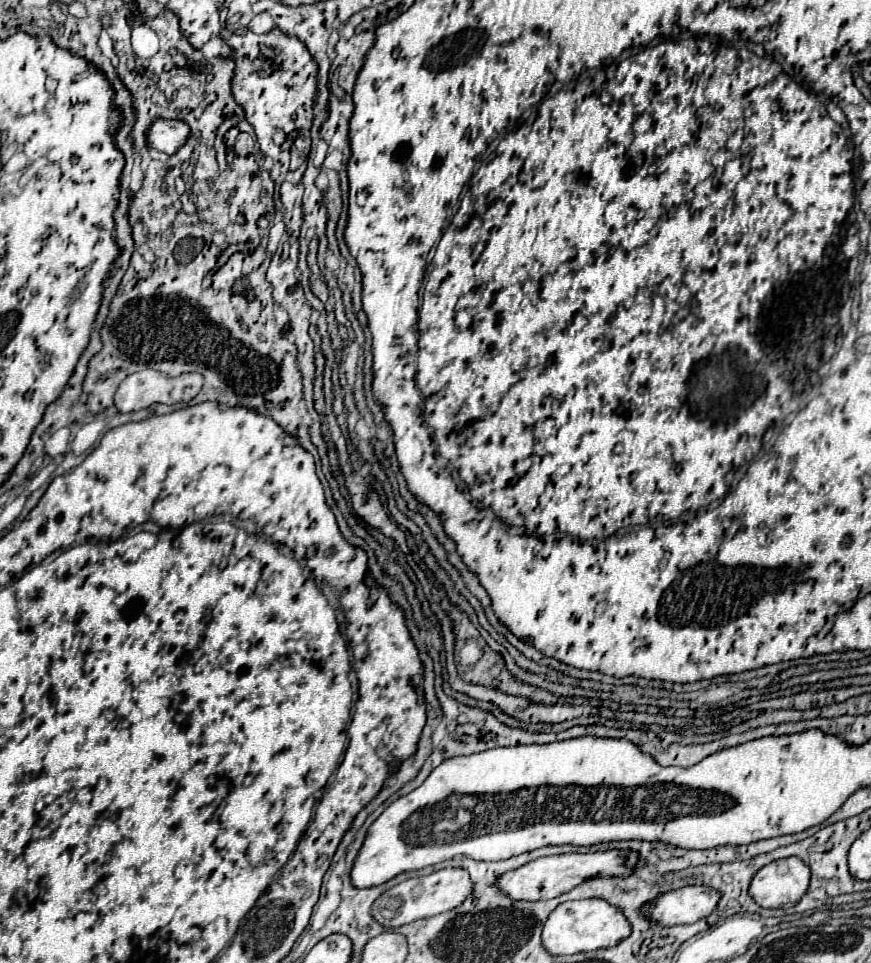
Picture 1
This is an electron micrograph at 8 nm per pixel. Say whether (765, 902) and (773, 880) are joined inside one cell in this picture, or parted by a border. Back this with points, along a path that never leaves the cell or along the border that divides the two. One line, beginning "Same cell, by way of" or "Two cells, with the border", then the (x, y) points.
Same cell, by way of (766, 902)

